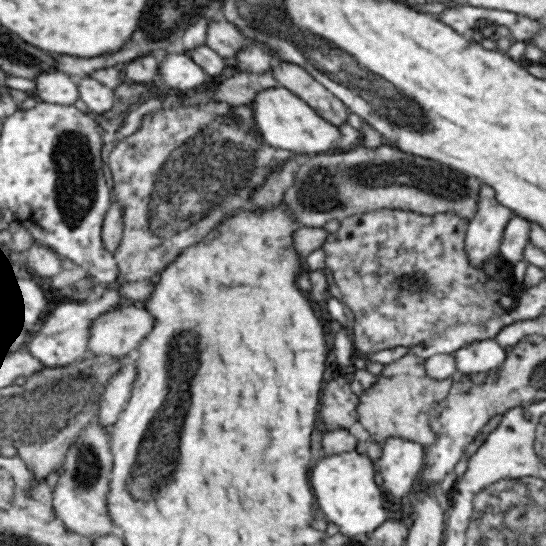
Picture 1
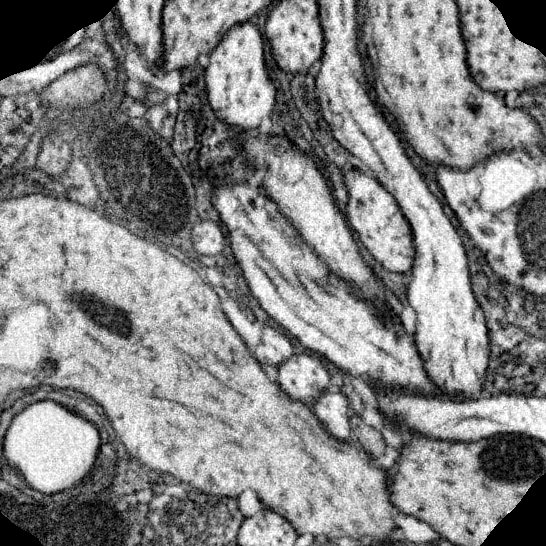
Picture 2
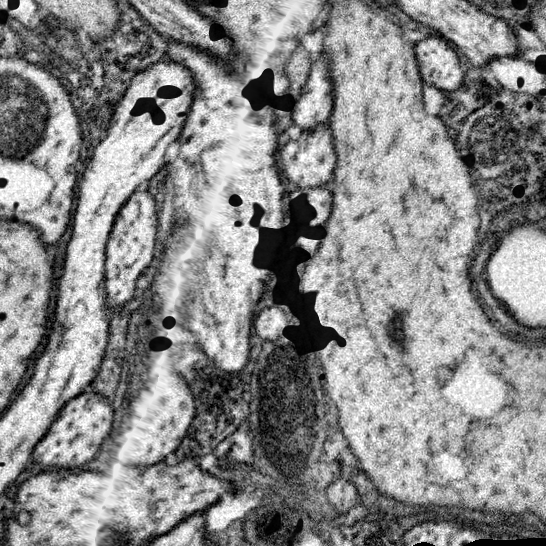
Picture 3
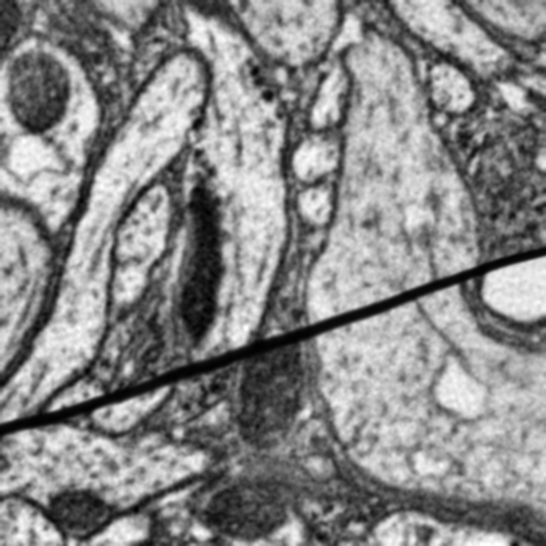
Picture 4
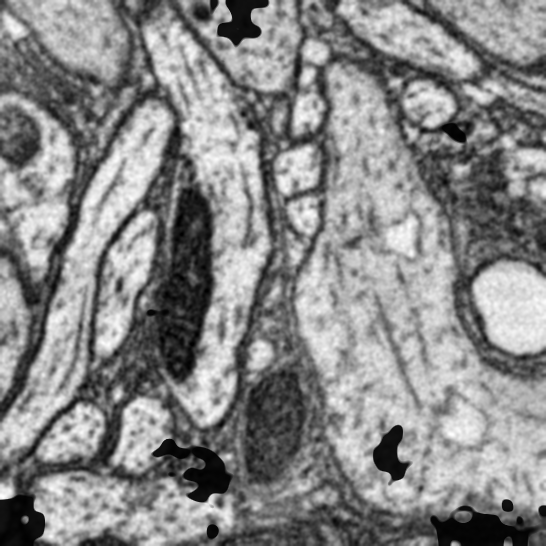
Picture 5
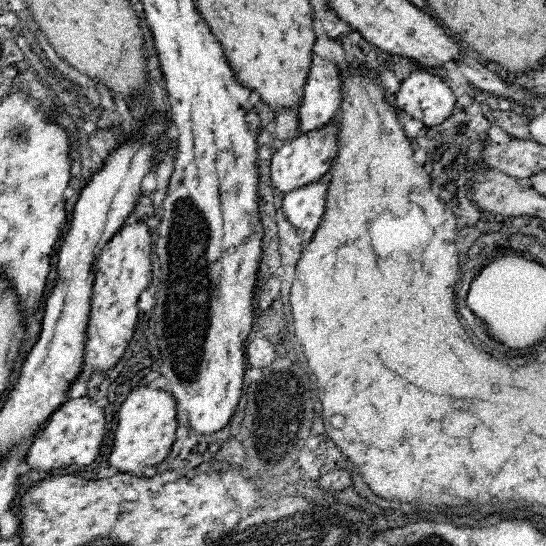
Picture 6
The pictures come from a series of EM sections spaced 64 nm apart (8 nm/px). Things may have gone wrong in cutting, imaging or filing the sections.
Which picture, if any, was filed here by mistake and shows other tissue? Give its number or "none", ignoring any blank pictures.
1

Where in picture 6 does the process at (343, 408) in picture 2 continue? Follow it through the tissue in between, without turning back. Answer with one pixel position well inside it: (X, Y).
(322, 98)

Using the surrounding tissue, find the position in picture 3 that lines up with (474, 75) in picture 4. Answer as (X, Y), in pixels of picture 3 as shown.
(461, 49)

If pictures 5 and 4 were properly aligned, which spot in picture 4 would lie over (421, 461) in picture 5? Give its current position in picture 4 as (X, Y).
(419, 427)

